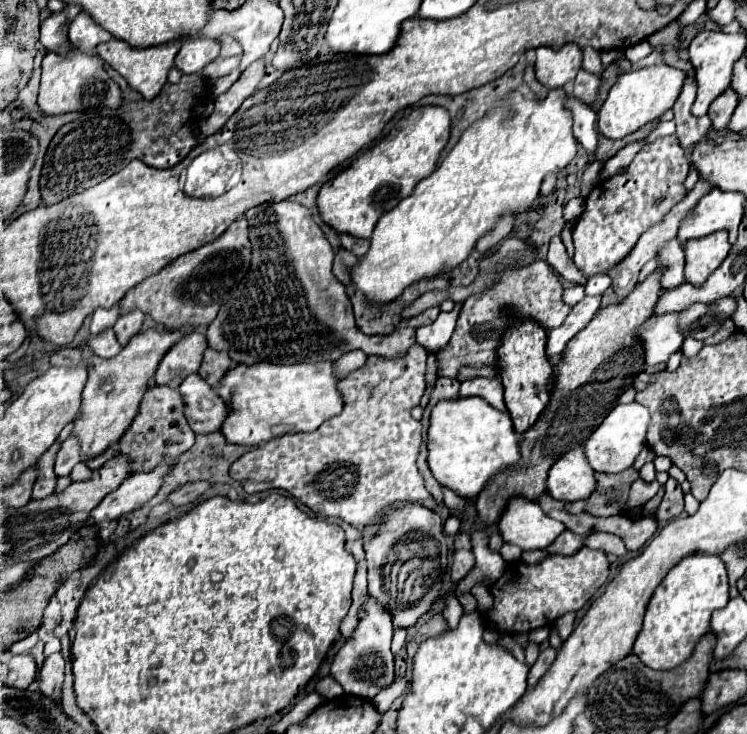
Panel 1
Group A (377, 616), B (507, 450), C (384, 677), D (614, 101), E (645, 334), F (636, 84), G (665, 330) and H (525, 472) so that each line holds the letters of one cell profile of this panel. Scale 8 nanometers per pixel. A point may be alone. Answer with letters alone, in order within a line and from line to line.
A C
B
D F
E G
H

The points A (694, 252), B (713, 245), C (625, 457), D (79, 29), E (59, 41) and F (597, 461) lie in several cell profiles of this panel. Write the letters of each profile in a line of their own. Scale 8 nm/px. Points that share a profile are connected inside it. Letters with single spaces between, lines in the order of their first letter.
A B
C F
D
E

